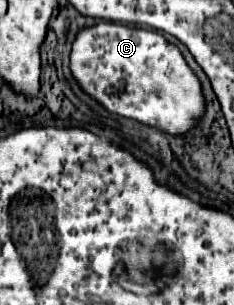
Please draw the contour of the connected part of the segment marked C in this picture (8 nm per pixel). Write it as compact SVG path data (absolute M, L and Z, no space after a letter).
M101 21L101 24L95 24L91 28L83 28L73 42L71 72L81 88L99 104L103 104L109 112L139 120L149 126L157 126L159 130L169 134L185 134L193 128L195 120L199 120L205 110L201 84L193 70L185 64L179 48L169 44L159 32L149 28L108 21Z

